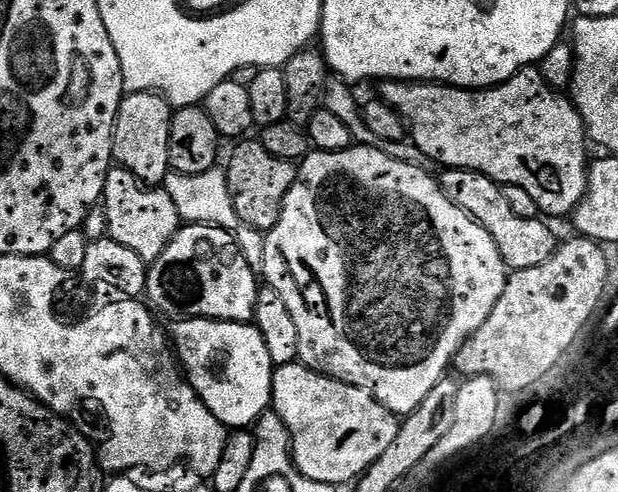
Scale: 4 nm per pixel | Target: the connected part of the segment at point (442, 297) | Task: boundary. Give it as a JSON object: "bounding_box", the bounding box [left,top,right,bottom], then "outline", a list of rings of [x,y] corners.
{"bounding_box":[260,144,508,416],"outline":[[[361,144],[349,146],[340,152],[314,150],[303,158],[298,166],[298,179],[284,200],[280,220],[265,235],[265,240],[264,264],[260,274],[265,285],[280,292],[284,304],[288,304],[288,312],[292,312],[292,321],[296,324],[300,340],[298,362],[326,378],[335,378],[338,382],[347,382],[350,386],[367,390],[385,410],[390,410],[396,416],[411,414],[424,396],[428,396],[428,392],[432,392],[432,388],[447,377],[459,348],[486,323],[492,308],[496,308],[508,277],[508,267],[496,248],[496,240],[492,240],[492,236],[484,232],[475,218],[446,195],[439,179],[431,171],[392,160],[392,156],[384,156],[384,152]]]}

